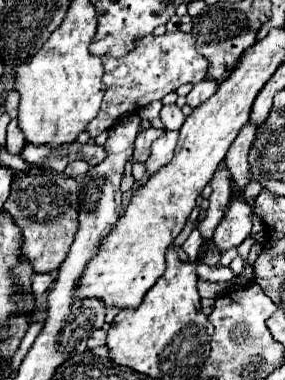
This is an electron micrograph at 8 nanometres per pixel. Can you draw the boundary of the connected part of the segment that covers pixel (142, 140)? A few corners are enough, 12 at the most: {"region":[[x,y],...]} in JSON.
{"region":[[163,129],[141,131],[135,139],[135,161],[145,161]]}

